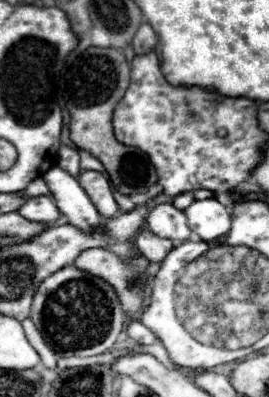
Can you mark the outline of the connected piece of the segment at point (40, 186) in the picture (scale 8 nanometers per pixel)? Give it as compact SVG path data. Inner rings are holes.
M38 176L36 180L32 180L30 182L30 186L24 190L24 196L26 198L32 198L32 196L50 196L50 188L46 186L46 182L44 182L44 178L42 176Z

